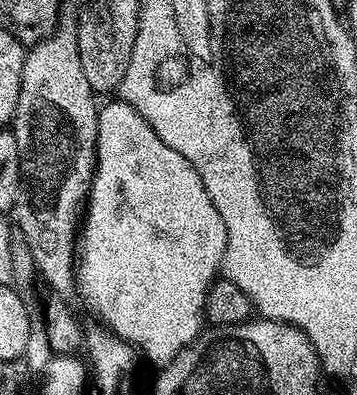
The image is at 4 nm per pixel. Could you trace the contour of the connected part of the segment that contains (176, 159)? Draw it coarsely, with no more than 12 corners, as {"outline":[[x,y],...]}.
{"outline":[[102,103],[77,294],[167,366],[227,229],[201,176]]}

